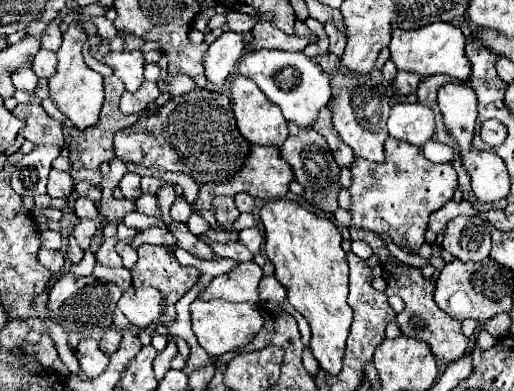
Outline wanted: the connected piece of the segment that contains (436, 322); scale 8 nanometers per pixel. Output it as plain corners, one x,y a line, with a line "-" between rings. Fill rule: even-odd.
396,260
392,264
384,264
384,278
388,282
388,288
384,290
386,296
398,294
404,300
404,310
396,316
396,322
402,330
402,334
420,338
424,342
428,342
432,354
444,362
454,362
458,358
464,356
466,348
468,348
468,338
460,332
460,322
446,316
434,302
434,280
432,278
424,278
420,268
404,268
400,266
-
412,318
420,320
420,326
412,324

